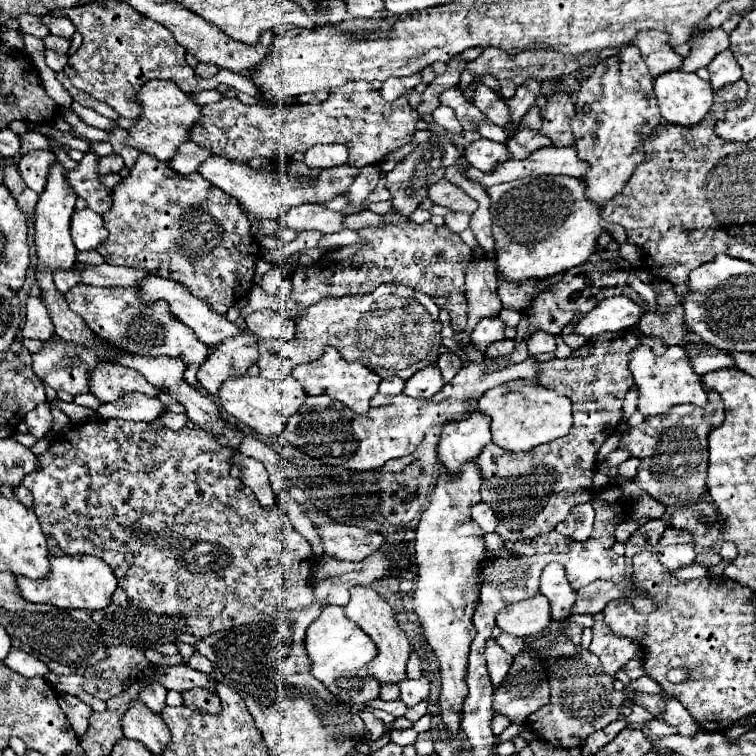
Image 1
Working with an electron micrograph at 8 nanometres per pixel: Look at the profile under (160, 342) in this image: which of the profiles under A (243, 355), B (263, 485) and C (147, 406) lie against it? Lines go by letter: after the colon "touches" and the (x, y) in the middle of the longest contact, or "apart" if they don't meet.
A: touches (207, 357)
B: apart
C: apart

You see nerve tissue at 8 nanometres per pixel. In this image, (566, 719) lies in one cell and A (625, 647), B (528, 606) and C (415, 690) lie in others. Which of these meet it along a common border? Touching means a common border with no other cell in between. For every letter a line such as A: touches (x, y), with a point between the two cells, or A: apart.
A: touches (599, 664)
B: touches (511, 634)
C: apart

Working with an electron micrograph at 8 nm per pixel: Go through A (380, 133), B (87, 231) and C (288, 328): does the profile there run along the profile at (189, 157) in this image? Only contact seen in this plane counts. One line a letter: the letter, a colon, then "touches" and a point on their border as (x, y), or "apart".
A: touches (203, 144)
B: apart
C: apart

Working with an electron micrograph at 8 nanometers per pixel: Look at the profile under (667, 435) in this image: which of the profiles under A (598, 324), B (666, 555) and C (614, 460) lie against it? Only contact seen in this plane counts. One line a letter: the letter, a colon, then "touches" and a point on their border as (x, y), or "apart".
A: apart
B: apart
C: touches (625, 449)

